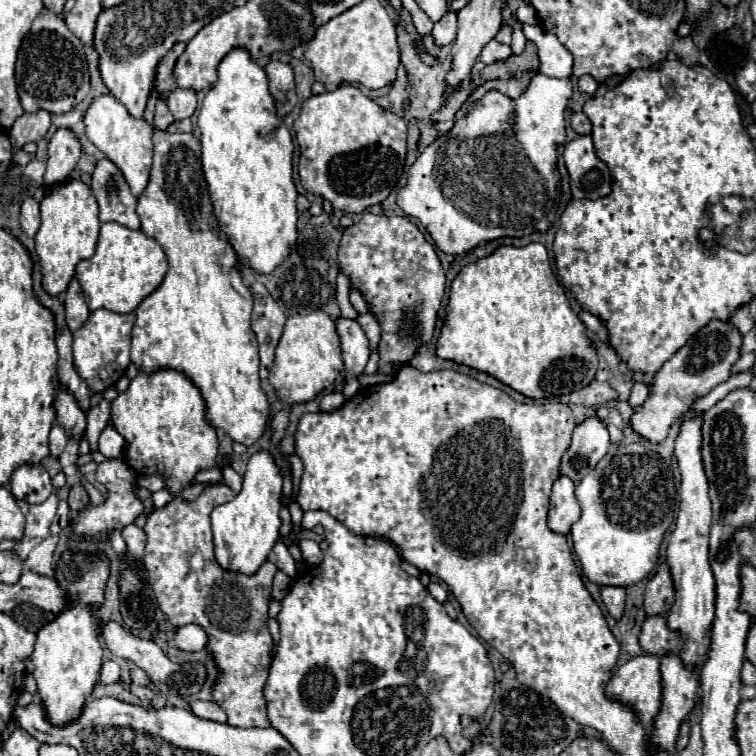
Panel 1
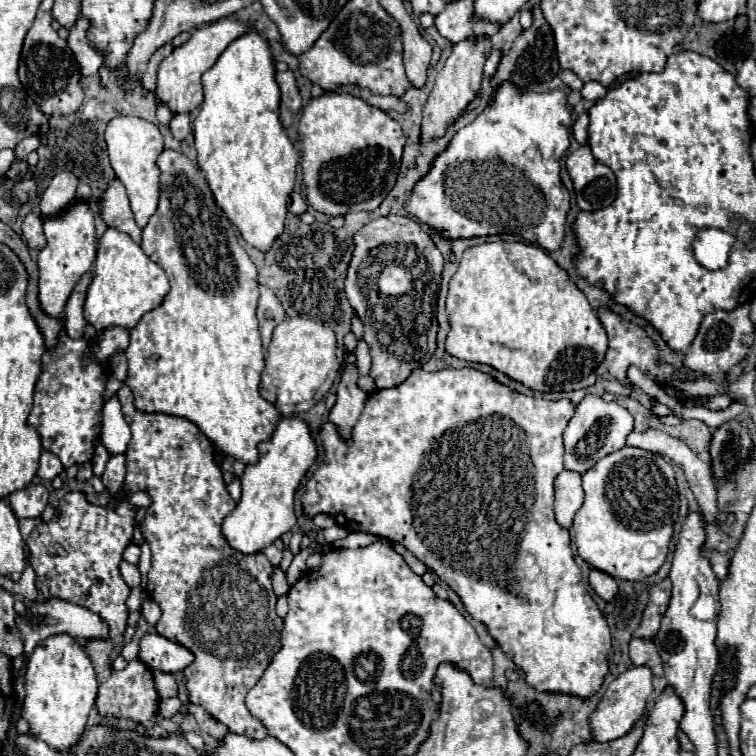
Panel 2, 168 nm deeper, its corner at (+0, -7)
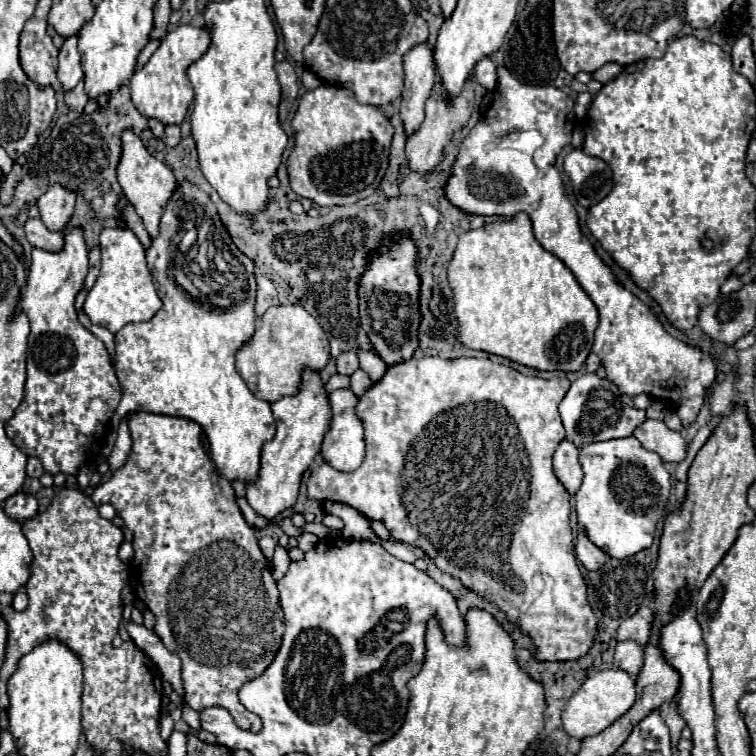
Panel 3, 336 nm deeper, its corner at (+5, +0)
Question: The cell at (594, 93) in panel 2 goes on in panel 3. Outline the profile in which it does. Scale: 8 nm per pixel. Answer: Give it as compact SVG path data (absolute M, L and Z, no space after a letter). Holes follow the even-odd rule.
M608 63L608 65L600 67L598 71L594 71L594 73L592 73L592 79L594 79L594 81L600 81L602 85L606 85L606 83L612 81L620 71L622 71L620 65L616 65L616 63Z

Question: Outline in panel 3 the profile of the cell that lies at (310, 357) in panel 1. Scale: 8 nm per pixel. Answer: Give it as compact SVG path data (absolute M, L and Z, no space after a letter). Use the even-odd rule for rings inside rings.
M278 305L264 313L252 341L238 351L236 367L258 399L274 403L286 395L296 395L304 369L322 371L328 359L328 337L318 321L300 305Z

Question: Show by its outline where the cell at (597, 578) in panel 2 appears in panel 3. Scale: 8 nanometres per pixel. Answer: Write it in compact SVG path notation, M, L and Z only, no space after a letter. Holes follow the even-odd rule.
M580 533L580 537L578 537L576 557L578 557L578 561L580 561L588 571L598 571L598 569L602 569L604 563L608 561L608 555L606 555L604 551L600 551L584 533Z

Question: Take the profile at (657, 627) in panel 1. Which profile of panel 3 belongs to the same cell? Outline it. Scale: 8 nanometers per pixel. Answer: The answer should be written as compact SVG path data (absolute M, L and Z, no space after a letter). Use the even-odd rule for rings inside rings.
M620 641L616 645L614 663L618 669L636 677L644 665L644 647L638 645L636 641Z

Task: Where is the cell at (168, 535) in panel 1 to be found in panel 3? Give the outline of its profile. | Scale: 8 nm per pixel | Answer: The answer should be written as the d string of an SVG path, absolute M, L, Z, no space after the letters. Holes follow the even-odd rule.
M128 413L126 421L132 435L132 453L124 467L96 487L92 501L98 507L112 503L126 527L134 533L130 585L156 615L154 633L182 659L184 705L194 711L224 707L240 729L258 733L262 721L238 701L238 689L246 681L262 675L278 653L284 635L284 617L280 613L278 589L270 575L268 559L258 547L254 529L246 523L236 505L230 481L218 473L214 461L206 455L200 441L202 427L198 423L156 413Z

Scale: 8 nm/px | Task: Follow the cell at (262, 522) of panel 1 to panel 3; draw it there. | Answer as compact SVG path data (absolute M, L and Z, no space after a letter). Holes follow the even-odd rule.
M304 371L302 379L304 383L298 395L282 397L280 401L272 403L272 413L276 417L276 435L262 447L258 477L246 483L248 505L268 521L274 521L280 513L292 509L292 505L296 503L300 479L320 451L322 439L330 425L328 395L324 391L324 385L320 383L320 375L314 371Z

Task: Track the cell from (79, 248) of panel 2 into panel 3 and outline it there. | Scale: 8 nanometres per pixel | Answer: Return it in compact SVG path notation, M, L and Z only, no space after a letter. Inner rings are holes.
M70 227L64 233L64 247L56 253L34 249L28 281L22 289L20 309L30 319L30 341L28 341L28 377L26 377L26 395L14 417L6 423L8 437L30 457L40 457L44 469L52 475L56 473L78 473L80 465L94 459L106 443L108 423L112 413L118 407L122 397L114 367L106 353L104 343L94 337L80 321L74 311L74 299L82 287L82 281L88 273L88 247L84 239L84 229Z

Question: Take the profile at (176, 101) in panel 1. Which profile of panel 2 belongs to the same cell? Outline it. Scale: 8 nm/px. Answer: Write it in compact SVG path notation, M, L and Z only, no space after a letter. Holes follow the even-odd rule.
M177 114L173 120L171 120L171 134L177 138L177 140L185 140L187 134L191 132L191 120L189 120L189 114Z

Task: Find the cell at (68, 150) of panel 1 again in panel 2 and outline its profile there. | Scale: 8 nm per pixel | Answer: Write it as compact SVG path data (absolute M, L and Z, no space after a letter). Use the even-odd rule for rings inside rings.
M71 172L57 174L41 198L43 216L49 218L61 214L67 206L75 202L75 192L77 192L77 178Z

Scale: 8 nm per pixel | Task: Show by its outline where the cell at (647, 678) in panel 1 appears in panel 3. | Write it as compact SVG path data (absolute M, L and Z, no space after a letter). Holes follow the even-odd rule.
M608 669L600 671L594 677L590 677L578 691L576 695L568 701L564 713L562 713L562 723L564 729L570 737L576 739L586 739L592 735L602 733L606 727L610 727L614 721L618 721L636 701L636 679L622 669Z

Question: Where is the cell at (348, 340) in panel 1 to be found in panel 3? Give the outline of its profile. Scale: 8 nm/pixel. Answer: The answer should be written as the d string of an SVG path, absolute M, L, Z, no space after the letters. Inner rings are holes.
M336 389L328 399L332 419L322 443L324 461L338 471L354 471L364 459L364 429L354 415L358 397L350 389Z

